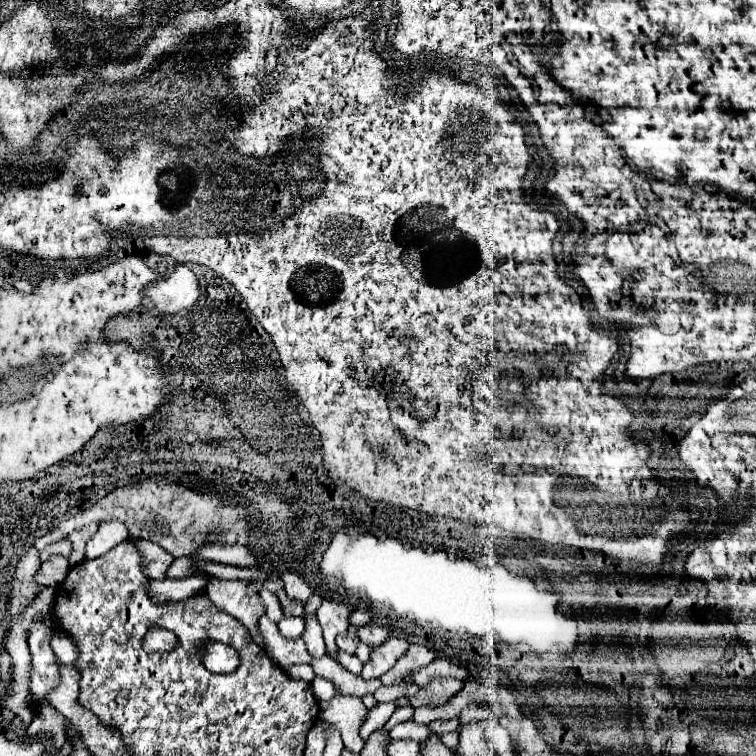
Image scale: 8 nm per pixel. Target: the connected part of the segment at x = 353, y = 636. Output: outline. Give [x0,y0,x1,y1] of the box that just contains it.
[337,626,359,654]

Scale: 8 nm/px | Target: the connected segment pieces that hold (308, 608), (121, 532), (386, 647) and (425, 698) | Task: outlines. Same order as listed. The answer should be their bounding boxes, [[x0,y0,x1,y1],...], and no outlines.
[[303,592,325,658],[85,520,129,558],[361,638,409,680],[409,678,463,708]]

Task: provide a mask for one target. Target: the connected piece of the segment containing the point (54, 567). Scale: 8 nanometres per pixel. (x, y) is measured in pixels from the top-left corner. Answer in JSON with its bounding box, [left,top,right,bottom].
[35,556,69,586]

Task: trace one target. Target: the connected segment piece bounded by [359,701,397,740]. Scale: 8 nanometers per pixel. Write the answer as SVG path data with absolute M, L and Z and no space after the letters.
M395 701L377 704L375 708L371 708L371 710L367 712L365 721L361 724L361 730L359 730L361 738L367 740L367 738L371 736L371 732L383 728L396 709L397 704Z

